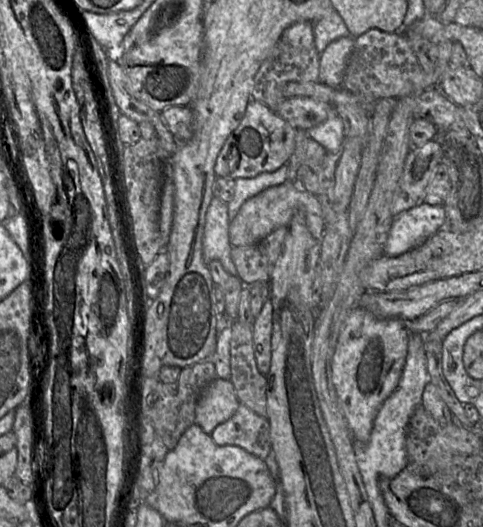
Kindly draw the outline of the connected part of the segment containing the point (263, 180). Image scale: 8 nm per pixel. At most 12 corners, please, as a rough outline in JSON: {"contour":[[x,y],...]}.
{"contour":[[288,165],[252,178],[235,179],[227,203],[230,221],[247,200],[294,180]]}

